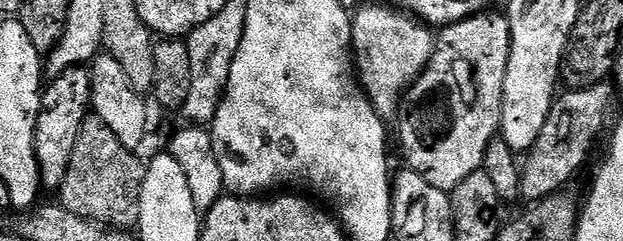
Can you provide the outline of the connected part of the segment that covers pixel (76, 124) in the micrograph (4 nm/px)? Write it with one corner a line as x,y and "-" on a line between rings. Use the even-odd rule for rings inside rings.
73,67
67,69
64,73
59,73
51,78
52,82
47,82
46,88
43,90
40,99
40,114
36,120
36,134
34,135
34,147
36,148
36,158
38,159
38,167
40,168
40,183
45,190
52,189
52,191
59,190
60,185
66,179
66,171
70,167
70,155
74,155
74,143
78,139
78,131
82,131
84,122
89,120
90,117
90,106
92,103
92,75
87,68
84,67

